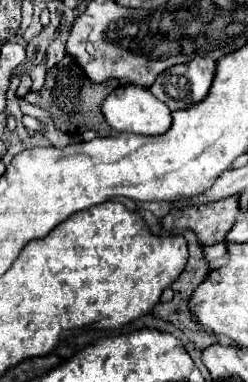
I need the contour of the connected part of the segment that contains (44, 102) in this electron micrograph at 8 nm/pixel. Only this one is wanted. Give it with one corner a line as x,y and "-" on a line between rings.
65,55
55,67
51,67
47,71
45,87
39,93
29,93
25,97
25,101
31,105
47,109
55,121
55,127
63,133
79,135
87,129
93,129
97,135
103,137
103,135
111,135
111,129
109,129
109,125
101,113
101,101
117,87
119,87
117,79
109,79
105,83
93,83
85,75
85,71
75,63
75,59
71,55

